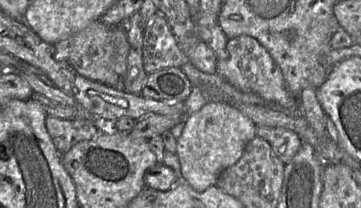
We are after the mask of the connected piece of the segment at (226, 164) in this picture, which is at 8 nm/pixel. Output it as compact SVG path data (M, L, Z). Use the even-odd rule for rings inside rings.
M221 102L197 105L187 104L188 114L184 117L185 127L177 139L178 156L182 179L194 190L203 192L216 185L221 174L236 164L247 144L256 136L257 125L236 107Z

